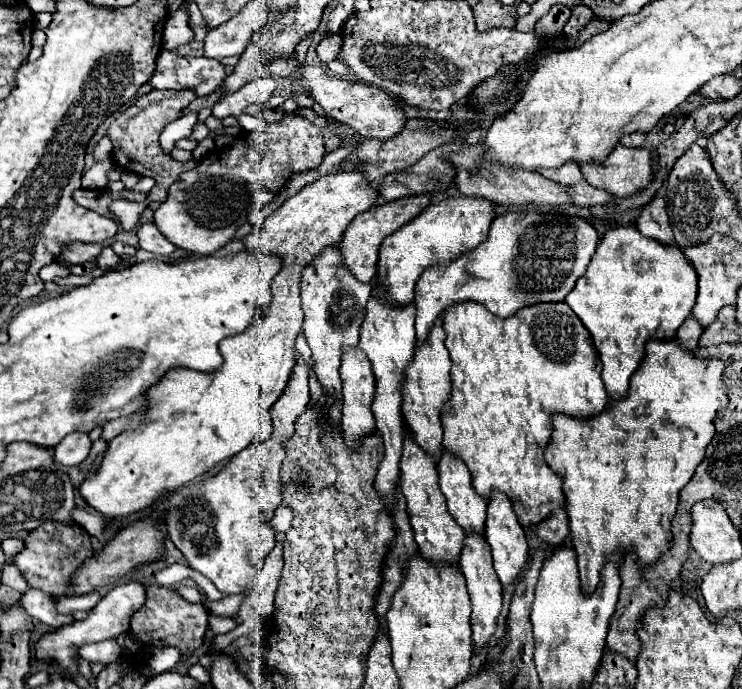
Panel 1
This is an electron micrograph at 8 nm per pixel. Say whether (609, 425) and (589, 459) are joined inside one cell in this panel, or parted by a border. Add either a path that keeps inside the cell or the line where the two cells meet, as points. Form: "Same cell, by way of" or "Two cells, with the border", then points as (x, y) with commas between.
Same cell, by way of (601, 440)

